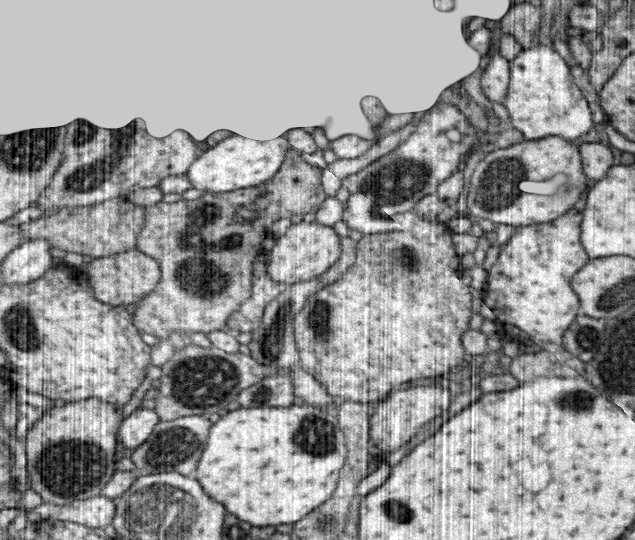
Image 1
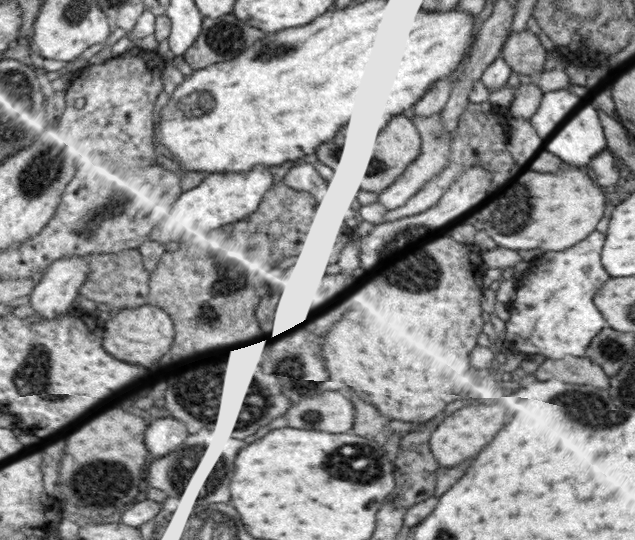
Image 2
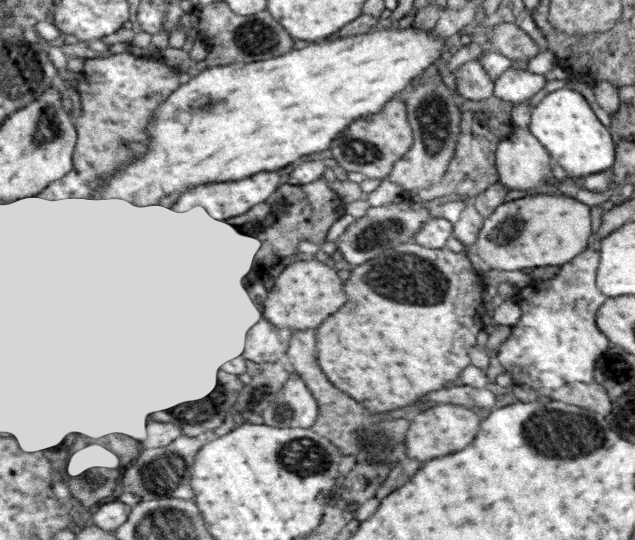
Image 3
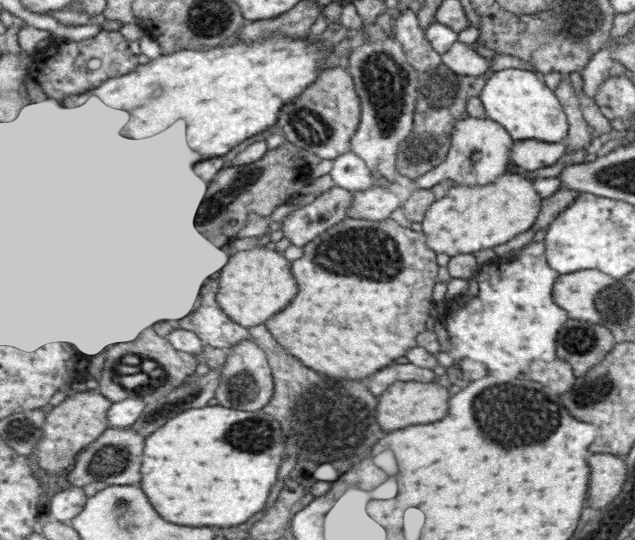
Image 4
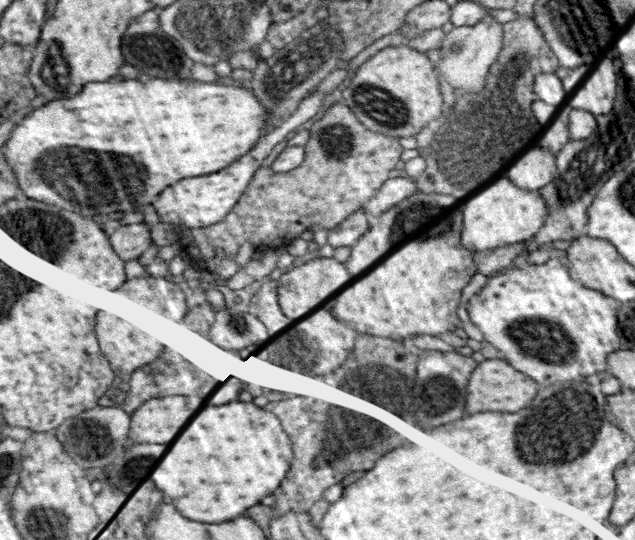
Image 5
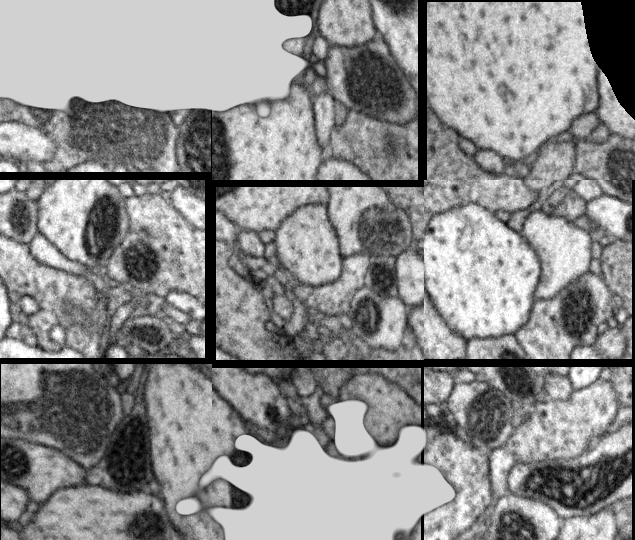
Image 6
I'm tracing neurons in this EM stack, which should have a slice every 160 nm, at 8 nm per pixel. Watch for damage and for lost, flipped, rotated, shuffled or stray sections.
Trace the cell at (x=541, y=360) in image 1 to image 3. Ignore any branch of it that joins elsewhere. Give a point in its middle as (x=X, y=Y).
(x=594, y=396)

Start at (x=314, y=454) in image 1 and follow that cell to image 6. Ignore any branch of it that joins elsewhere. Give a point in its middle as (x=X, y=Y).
(x=480, y=273)

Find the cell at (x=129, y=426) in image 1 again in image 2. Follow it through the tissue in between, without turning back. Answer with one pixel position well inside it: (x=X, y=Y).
(x=164, y=436)

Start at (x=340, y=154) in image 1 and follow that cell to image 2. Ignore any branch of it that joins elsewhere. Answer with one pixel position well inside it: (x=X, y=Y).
(x=437, y=143)

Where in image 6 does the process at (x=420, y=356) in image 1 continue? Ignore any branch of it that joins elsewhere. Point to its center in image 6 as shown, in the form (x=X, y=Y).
(x=270, y=152)

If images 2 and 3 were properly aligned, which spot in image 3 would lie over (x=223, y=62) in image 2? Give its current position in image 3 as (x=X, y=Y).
(x=244, y=62)

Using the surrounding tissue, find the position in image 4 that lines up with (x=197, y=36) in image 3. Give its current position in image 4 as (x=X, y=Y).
(x=142, y=18)

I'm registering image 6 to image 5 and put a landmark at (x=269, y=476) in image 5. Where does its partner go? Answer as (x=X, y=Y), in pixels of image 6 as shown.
(x=480, y=216)

